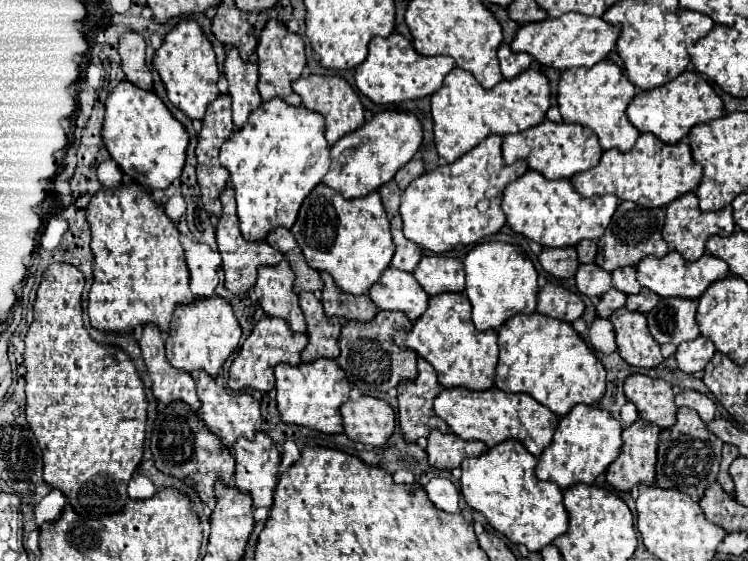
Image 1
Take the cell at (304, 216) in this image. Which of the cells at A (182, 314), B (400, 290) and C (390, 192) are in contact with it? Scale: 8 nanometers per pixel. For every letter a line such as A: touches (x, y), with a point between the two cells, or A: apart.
A: apart
B: touches (378, 279)
C: touches (383, 204)

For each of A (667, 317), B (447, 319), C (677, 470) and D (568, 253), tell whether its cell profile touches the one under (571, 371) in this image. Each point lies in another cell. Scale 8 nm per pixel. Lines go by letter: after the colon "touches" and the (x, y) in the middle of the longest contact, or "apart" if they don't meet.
A: apart
B: touches (497, 357)
C: apart
D: apart

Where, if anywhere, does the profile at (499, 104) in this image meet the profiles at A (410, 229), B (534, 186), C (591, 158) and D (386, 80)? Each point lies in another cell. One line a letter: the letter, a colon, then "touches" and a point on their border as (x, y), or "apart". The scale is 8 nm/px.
A: touches (475, 146)
B: apart
C: touches (525, 128)
D: touches (442, 81)

